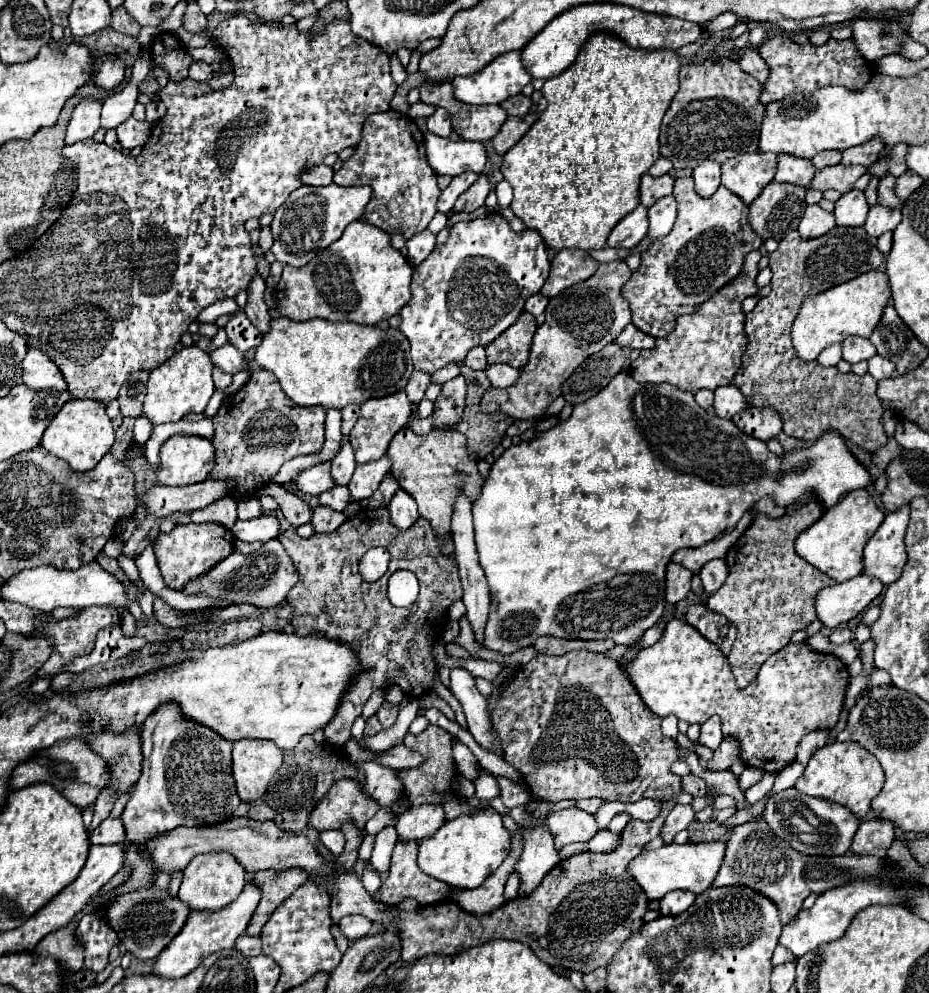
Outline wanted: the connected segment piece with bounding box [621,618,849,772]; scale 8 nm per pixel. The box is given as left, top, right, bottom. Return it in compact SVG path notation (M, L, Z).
M677 618L667 622L661 638L653 646L639 648L633 660L621 664L621 670L629 676L645 706L661 718L673 714L689 724L703 724L709 720L709 716L719 714L723 722L723 736L735 736L741 742L741 760L747 766L761 768L765 772L779 772L789 762L793 762L797 744L809 732L819 728L833 728L837 724L839 714L843 710L845 690L849 686L847 666L843 668L837 656L815 652L807 646L807 642L801 642L787 644L777 654L769 656L755 680L741 690L737 688L735 676L731 674L727 658L721 654L719 646L705 640L691 624L681 622Z

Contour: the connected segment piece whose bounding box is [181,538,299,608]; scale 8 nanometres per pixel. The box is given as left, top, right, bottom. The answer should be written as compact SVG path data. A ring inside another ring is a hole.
M273 538L265 542L259 550L251 552L249 556L243 556L239 552L229 554L219 564L215 564L211 570L207 570L203 576L197 576L195 580L189 580L185 588L181 590L187 596L203 594L209 598L221 598L231 600L229 606L235 604L253 604L257 608L275 608L281 606L289 594L289 590L297 584L297 568L289 554L285 552L283 544Z

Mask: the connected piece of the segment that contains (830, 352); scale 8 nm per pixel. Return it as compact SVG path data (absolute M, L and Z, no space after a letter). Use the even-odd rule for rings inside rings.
M831 344L831 346L825 348L825 350L819 354L819 358L817 358L817 362L819 362L821 366L837 366L839 360L841 360L841 344Z

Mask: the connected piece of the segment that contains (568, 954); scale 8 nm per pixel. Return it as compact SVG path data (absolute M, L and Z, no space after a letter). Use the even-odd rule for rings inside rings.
M663 802L661 812L651 822L631 820L623 834L621 844L607 854L581 852L561 860L541 882L541 886L527 898L515 898L483 916L465 912L455 900L423 906L413 912L399 910L397 906L373 900L361 880L353 872L343 872L331 886L331 918L339 922L345 916L365 916L383 930L395 928L401 938L401 958L415 962L427 954L453 956L465 948L485 944L489 940L505 938L531 946L535 954L549 966L579 970L583 974L595 968L605 968L621 944L643 928L643 914L649 910L649 898L637 880L629 874L629 862L639 856L647 842L661 836L667 814L675 802Z

